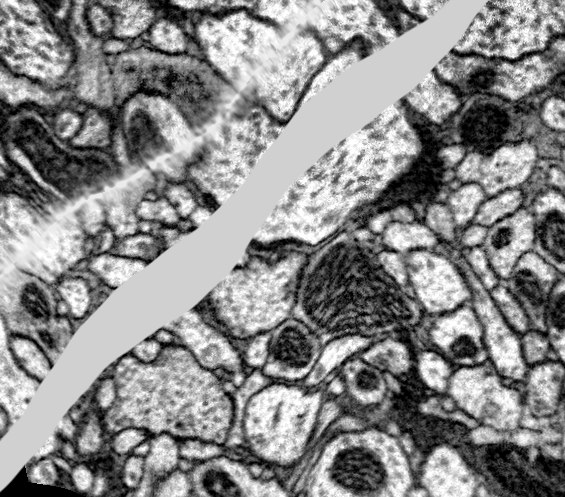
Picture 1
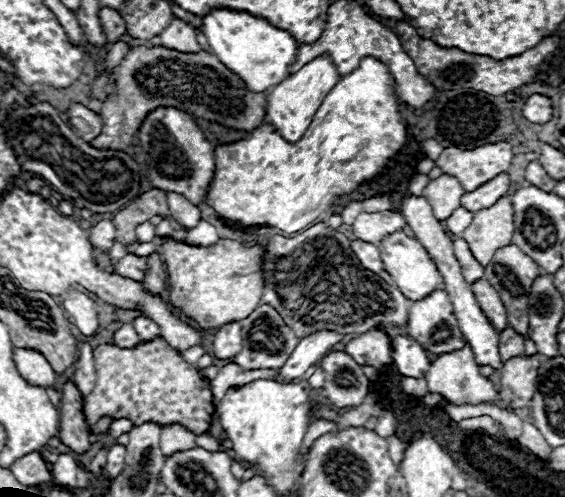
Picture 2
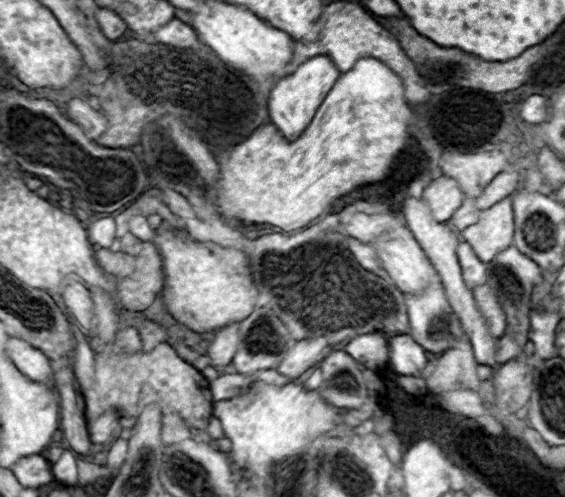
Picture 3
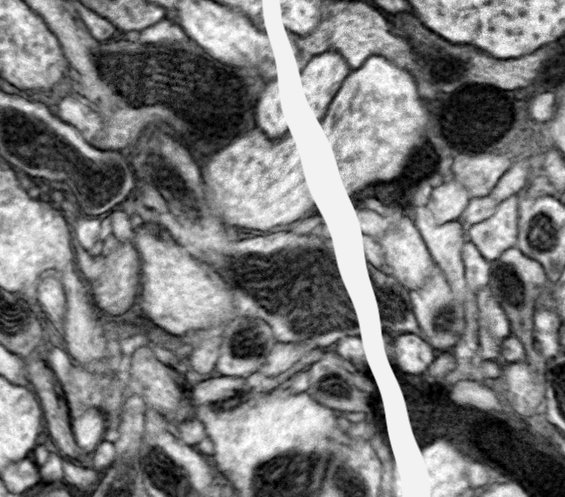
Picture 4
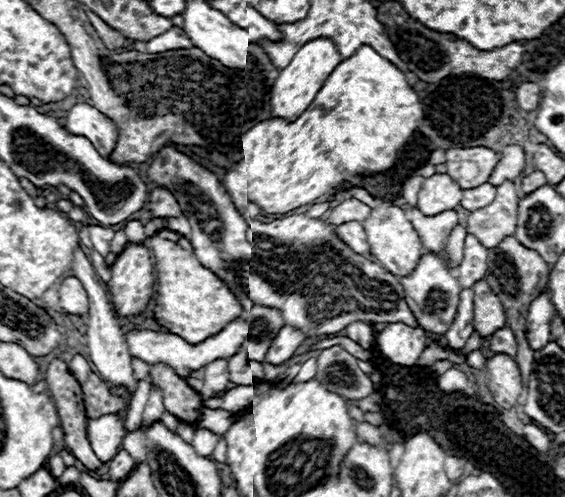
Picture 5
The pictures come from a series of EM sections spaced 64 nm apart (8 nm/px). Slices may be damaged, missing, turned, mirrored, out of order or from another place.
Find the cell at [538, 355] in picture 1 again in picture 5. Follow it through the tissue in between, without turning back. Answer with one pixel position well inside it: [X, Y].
[502, 342]

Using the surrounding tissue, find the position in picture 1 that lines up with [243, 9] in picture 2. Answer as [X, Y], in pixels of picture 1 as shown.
[225, 2]

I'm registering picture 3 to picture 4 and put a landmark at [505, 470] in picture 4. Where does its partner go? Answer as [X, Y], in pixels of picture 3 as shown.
[480, 475]

